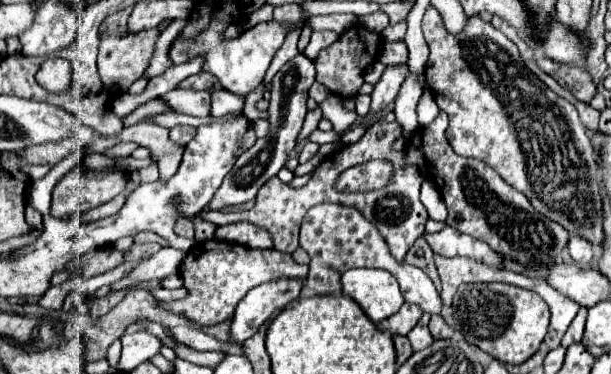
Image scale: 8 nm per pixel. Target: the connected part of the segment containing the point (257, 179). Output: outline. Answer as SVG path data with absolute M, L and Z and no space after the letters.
M297 54L291 62L287 62L275 74L275 78L271 82L271 104L269 104L271 132L263 140L257 140L257 144L253 148L249 148L249 152L243 152L243 156L237 158L229 176L225 176L225 184L221 184L217 196L213 196L213 200L209 202L209 210L221 210L225 206L245 204L245 202L253 200L257 196L259 188L285 166L285 162L295 146L297 134L303 126L303 120L307 114L307 106L305 106L307 90L311 88L313 82L315 82L315 64L313 64L313 60L305 58L303 54Z

